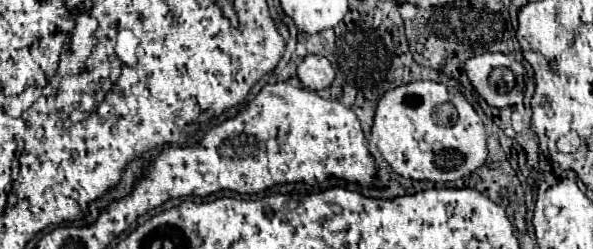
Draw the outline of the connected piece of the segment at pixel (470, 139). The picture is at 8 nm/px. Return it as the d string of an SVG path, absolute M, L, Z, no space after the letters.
M413 81L387 91L371 127L371 143L401 177L417 181L457 181L487 159L485 127L471 103L457 91L435 81Z

